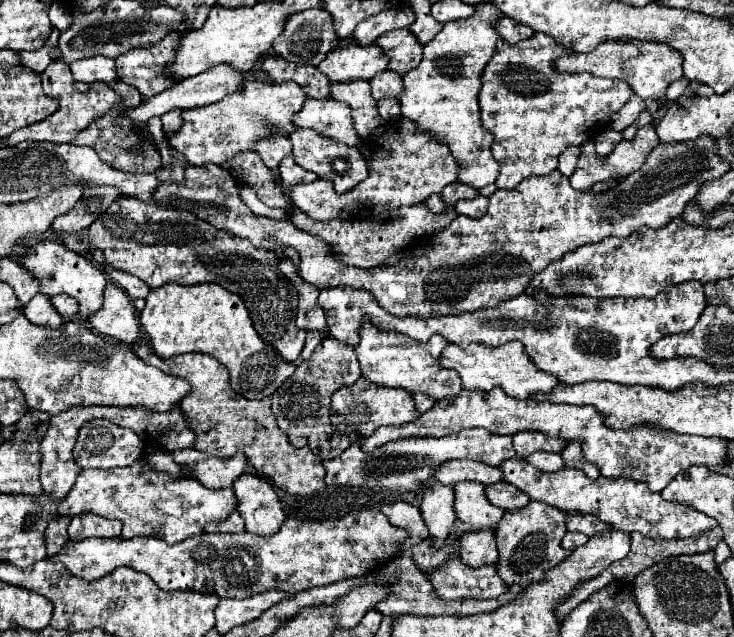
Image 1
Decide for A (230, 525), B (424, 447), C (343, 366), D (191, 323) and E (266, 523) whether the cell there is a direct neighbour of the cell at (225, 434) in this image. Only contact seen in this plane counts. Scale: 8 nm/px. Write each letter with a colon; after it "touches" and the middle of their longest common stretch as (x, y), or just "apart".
A: apart
B: touches (324, 473)
C: touches (276, 421)
D: touches (217, 361)
E: touches (268, 481)

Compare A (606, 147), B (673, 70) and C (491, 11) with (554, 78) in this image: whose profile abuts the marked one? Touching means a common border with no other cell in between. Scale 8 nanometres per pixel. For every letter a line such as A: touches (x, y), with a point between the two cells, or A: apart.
A: touches (602, 131)
B: touches (591, 72)
C: touches (480, 113)

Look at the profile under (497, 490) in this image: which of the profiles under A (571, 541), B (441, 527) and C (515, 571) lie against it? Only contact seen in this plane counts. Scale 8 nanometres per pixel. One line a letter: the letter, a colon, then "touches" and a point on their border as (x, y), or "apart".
A: apart
B: apart
C: touches (518, 509)

